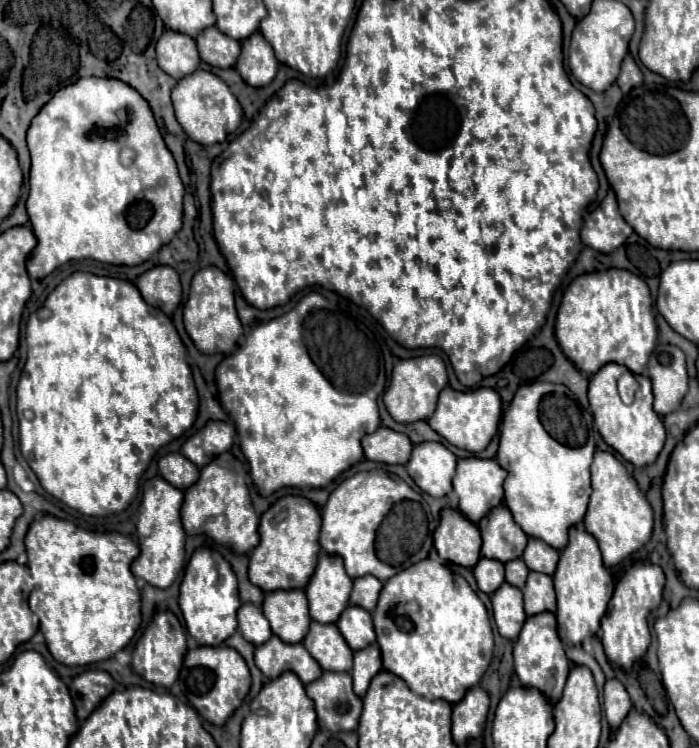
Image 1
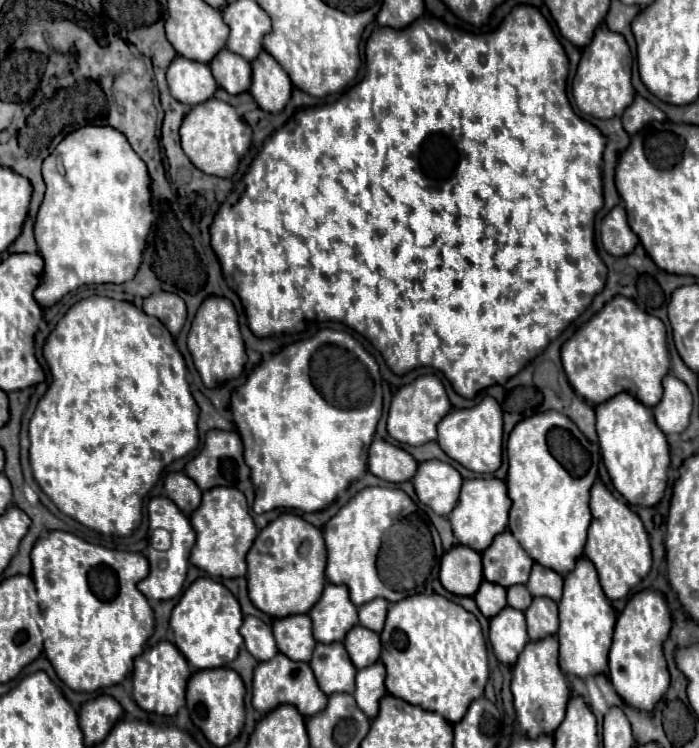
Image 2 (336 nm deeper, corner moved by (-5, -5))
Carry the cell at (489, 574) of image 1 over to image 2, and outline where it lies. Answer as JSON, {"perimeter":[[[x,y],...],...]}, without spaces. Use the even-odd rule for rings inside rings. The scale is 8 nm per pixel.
{"perimeter":[[[483,581],[473,599],[475,599],[479,611],[481,611],[487,619],[491,619],[491,617],[495,617],[501,609],[507,607],[505,595],[507,595],[507,591],[505,591],[503,587],[499,587],[497,583],[487,583],[487,581]]]}

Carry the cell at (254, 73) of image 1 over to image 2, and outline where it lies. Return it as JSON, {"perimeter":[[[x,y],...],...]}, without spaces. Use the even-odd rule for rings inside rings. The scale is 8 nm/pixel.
{"perimeter":[[[261,51],[259,57],[251,61],[251,67],[253,83],[249,93],[263,111],[281,113],[287,101],[291,99],[293,91],[289,75],[283,71],[283,67],[279,67],[279,63],[271,55],[267,55],[267,51]]]}

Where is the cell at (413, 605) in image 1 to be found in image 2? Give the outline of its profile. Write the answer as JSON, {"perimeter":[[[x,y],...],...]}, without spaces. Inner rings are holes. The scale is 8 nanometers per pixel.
{"perimeter":[[[417,593],[403,599],[403,603],[393,603],[387,613],[385,629],[381,631],[381,643],[383,643],[381,661],[387,669],[385,687],[391,695],[411,705],[423,707],[427,711],[435,711],[449,723],[459,723],[469,703],[483,695],[485,683],[489,679],[487,645],[479,621],[475,619],[473,613],[465,611],[461,605],[437,593]]]}

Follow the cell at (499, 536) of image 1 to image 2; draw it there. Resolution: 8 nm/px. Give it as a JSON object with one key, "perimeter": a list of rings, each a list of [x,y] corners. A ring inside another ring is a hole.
{"perimeter":[[[501,533],[493,539],[491,547],[481,553],[485,581],[501,587],[513,587],[527,583],[533,559],[523,551],[519,541],[509,533]]]}

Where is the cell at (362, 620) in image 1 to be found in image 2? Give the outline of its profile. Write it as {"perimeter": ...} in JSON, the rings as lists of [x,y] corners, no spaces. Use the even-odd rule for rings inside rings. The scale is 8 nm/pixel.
{"perimeter":[[[355,625],[347,633],[343,645],[347,647],[347,653],[357,669],[363,669],[363,667],[379,661],[379,655],[381,655],[379,635],[373,631],[367,631],[361,625]]]}

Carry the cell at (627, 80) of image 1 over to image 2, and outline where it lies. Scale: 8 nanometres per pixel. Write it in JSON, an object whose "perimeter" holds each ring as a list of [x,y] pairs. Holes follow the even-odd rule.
{"perimeter":[[[637,95],[635,103],[631,103],[631,107],[627,107],[627,111],[621,115],[621,121],[623,121],[623,129],[629,135],[635,135],[637,131],[641,131],[643,125],[651,121],[665,121],[665,113],[647,99]]]}

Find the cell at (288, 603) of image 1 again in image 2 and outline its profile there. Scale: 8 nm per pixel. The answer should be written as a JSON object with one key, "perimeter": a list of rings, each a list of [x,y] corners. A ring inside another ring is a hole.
{"perimeter":[[[289,615],[283,619],[275,619],[273,635],[277,649],[291,661],[307,663],[311,659],[311,653],[315,649],[315,639],[309,615]]]}

